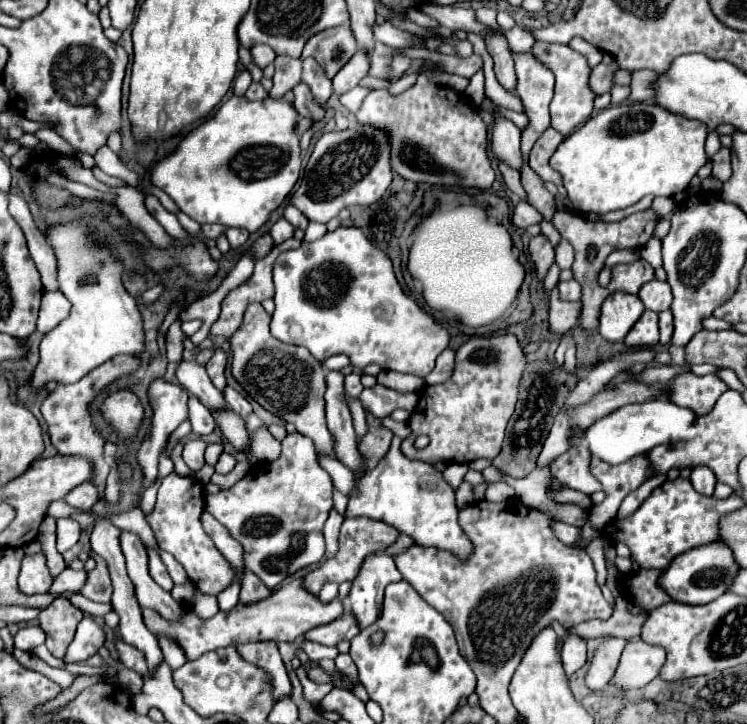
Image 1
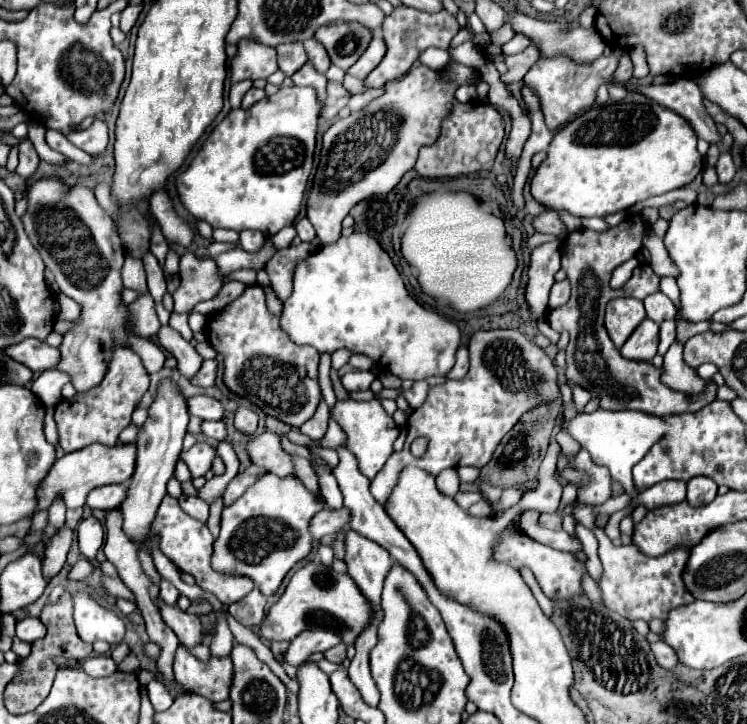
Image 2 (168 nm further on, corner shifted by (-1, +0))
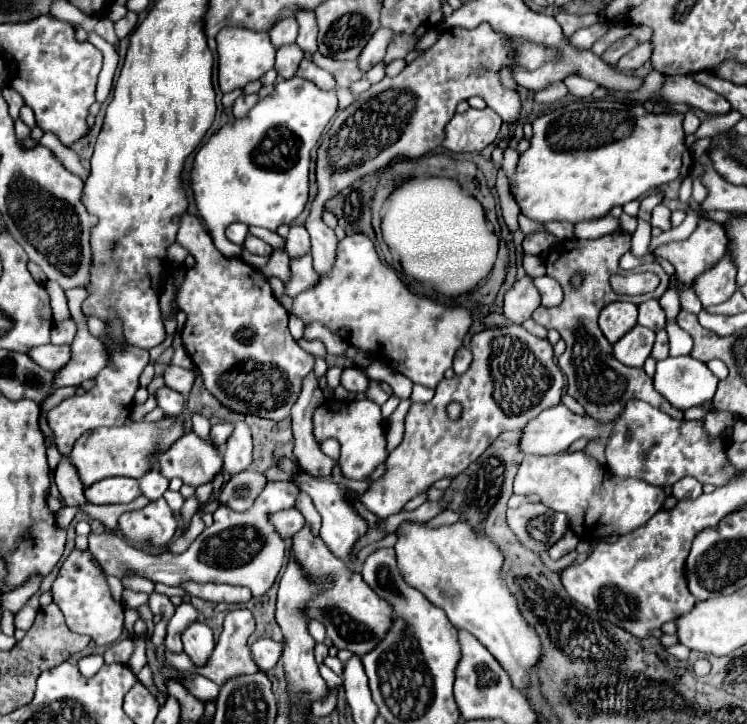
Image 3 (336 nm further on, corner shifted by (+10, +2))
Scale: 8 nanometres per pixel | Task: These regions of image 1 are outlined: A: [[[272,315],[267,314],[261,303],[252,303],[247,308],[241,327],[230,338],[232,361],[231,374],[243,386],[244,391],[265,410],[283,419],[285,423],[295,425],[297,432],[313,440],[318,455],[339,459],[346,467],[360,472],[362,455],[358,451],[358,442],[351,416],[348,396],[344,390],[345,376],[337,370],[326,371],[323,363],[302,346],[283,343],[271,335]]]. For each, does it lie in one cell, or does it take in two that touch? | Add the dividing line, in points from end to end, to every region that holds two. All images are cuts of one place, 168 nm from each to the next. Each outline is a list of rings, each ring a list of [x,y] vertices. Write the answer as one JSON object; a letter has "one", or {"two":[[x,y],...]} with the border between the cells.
{"A":{"two":[[327,372],[323,394],[325,423],[334,438],[333,451],[337,458]]}}

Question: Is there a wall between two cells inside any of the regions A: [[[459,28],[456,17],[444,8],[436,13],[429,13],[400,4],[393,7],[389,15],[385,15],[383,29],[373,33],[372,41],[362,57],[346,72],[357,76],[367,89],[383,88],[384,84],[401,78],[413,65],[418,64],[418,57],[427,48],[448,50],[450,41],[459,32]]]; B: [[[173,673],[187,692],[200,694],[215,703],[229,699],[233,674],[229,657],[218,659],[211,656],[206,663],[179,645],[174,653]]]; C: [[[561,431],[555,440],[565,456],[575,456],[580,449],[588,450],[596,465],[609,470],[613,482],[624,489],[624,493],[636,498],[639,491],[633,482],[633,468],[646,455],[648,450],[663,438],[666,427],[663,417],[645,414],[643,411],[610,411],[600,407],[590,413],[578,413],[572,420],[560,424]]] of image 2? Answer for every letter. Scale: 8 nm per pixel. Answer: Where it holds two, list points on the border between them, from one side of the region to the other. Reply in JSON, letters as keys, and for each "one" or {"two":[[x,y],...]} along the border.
{"A":{"two":[[380,32],[386,46],[385,53],[383,58],[363,78],[363,81]]},"B":"one","C":{"two":[[561,430],[564,429],[579,443],[581,448]]}}

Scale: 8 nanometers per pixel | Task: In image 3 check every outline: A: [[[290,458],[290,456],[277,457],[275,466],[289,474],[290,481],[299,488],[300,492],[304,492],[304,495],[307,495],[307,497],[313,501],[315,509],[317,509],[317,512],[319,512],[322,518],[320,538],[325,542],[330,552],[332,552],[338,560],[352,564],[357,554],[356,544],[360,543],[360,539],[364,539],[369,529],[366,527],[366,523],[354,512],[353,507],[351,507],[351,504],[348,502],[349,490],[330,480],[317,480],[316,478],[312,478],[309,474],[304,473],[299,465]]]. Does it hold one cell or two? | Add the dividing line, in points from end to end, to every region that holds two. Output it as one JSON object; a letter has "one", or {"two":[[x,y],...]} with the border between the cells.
{"A":"one"}

